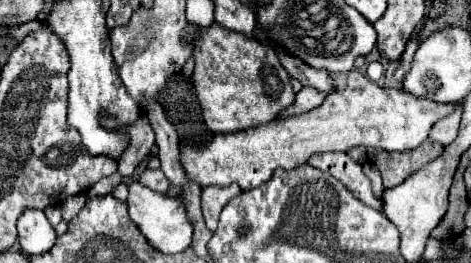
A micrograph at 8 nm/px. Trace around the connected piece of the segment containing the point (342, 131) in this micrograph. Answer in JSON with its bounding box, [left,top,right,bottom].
[178,70,454,190]

